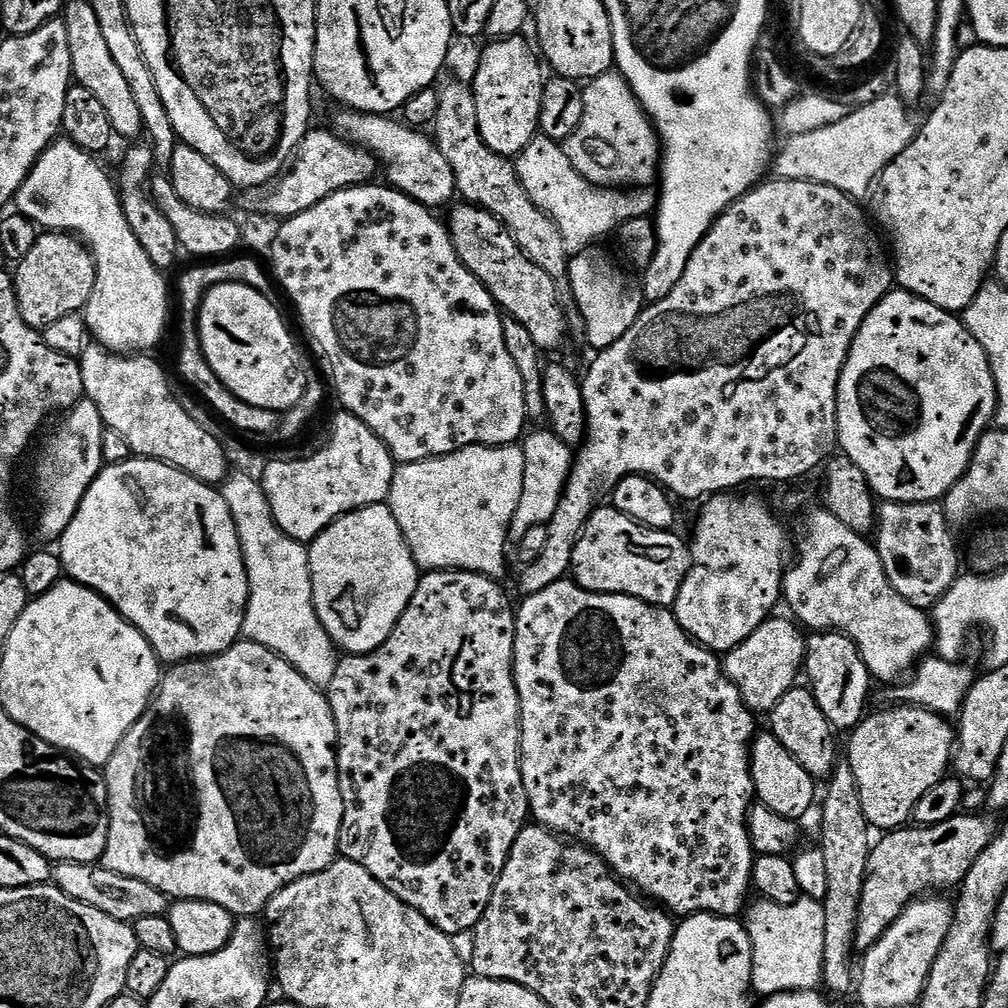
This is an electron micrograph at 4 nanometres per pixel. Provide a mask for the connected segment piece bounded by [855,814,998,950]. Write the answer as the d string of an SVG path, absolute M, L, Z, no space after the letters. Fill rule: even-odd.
M957 814L933 828L905 826L881 835L884 837L871 845L866 866L861 904L858 906L855 947L866 950L874 946L874 942L890 930L898 914L902 914L912 900L933 890L959 886L966 874L970 874L970 866L974 866L978 854L990 846L997 831L997 825L992 825L984 816Z

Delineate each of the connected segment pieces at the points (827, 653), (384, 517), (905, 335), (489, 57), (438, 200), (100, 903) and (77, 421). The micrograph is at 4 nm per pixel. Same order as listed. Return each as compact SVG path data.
M813 631L806 640L803 671L806 676L808 672L807 687L833 729L851 730L860 725L869 711L868 691L874 685L874 678L868 673L862 654L858 654L858 646L854 646L850 637L842 632Z
M387 503L359 508L356 512L338 518L329 528L322 530L322 534L318 534L318 538L307 545L307 549L312 601L332 643L348 654L372 652L382 646L382 642L390 638L398 618L402 618L410 598L414 598L414 590L422 575Z
M893 290L870 310L868 317L862 322L858 334L854 338L851 350L844 363L844 369L840 371L838 382L838 398L836 399L836 435L839 447L843 455L848 456L866 474L868 485L873 493L881 501L894 504L931 504L943 501L944 495L962 478L962 474L970 466L974 450L978 442L989 431L996 415L996 383L990 362L986 358L986 350L966 330L963 319L959 315L942 310L922 298L918 298L913 292Z
M519 34L508 39L493 39L488 44L489 48L484 53L479 53L477 77L470 85L478 110L478 130L482 142L486 142L494 154L507 158L519 156L540 130L545 69L541 57L534 48L532 53L531 46L523 38Z
M340 110L334 131L340 139L372 153L382 165L382 172L388 175L387 183L396 191L404 192L429 210L437 210L443 204L451 205L452 195L455 197L458 192L454 170L450 170L450 162L446 162L435 139L431 135L423 136L423 131L409 127L399 119L392 119L396 118L384 114Z
M57 863L52 869L51 883L62 890L74 902L82 902L82 906L94 906L94 910L102 910L102 914L110 914L110 918L125 922L134 922L138 918L154 918L163 916L170 907L170 898L162 894L162 890L154 890L150 882L138 882L134 878L126 878L126 874L114 874L114 870L94 864Z
M81 398L64 418L56 433L45 442L32 472L36 479L36 496L41 500L40 532L53 538L64 535L86 490L96 481L100 469L105 467L101 442L106 429L96 407L87 398Z

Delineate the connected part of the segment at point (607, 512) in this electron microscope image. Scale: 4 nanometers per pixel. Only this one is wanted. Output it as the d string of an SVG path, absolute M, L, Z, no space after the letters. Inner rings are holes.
M601 506L586 522L572 555L571 579L587 592L609 592L611 596L633 596L654 604L658 608L671 609L682 590L682 582L692 564L690 548L675 536L675 531L644 528L626 514L611 506Z

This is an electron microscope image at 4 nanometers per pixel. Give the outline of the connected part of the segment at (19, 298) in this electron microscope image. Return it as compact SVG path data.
M59 232L37 235L34 250L30 250L15 268L16 305L26 326L43 330L50 322L58 322L58 318L66 318L88 307L96 265L89 249L79 239Z

